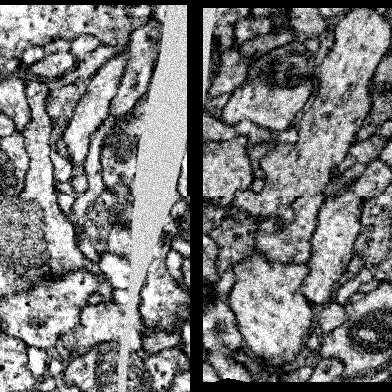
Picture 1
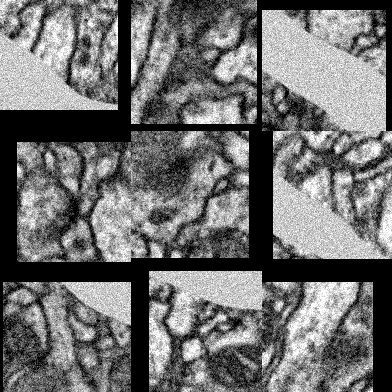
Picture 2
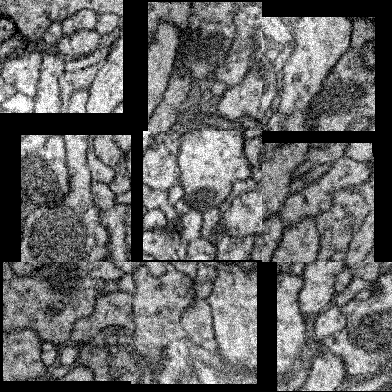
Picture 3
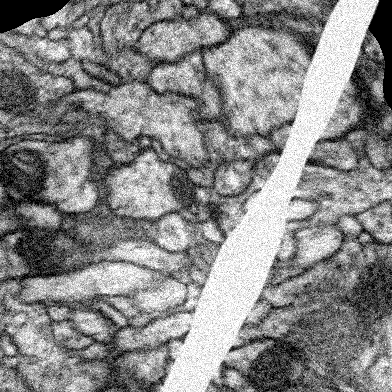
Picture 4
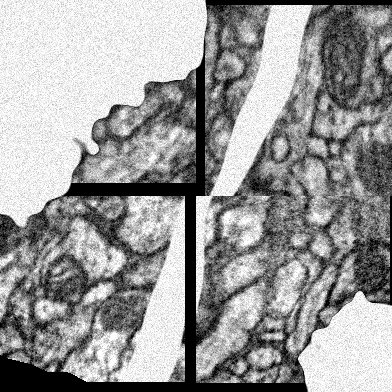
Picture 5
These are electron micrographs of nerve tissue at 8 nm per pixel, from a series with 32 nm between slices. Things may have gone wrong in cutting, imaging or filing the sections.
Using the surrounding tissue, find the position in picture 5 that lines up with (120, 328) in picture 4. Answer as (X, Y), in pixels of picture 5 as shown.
(284, 341)

